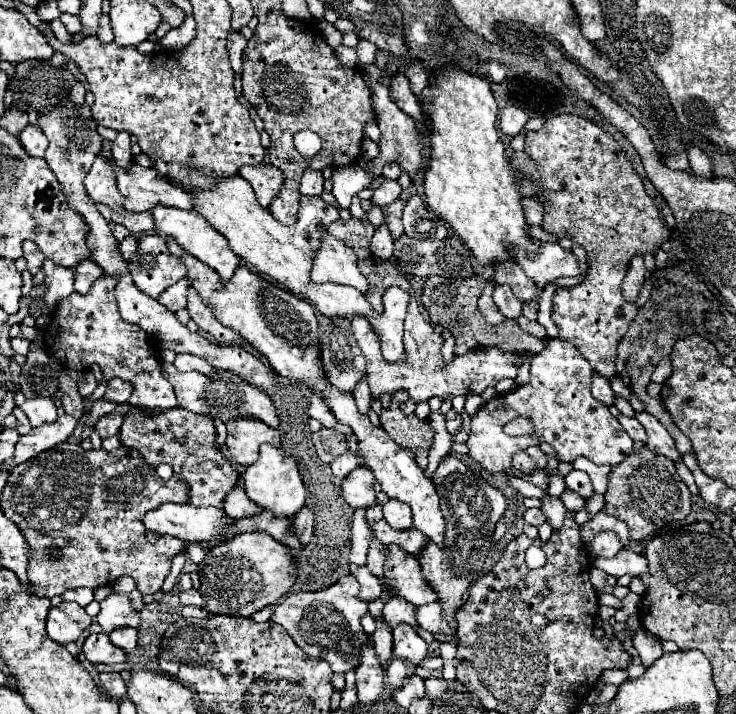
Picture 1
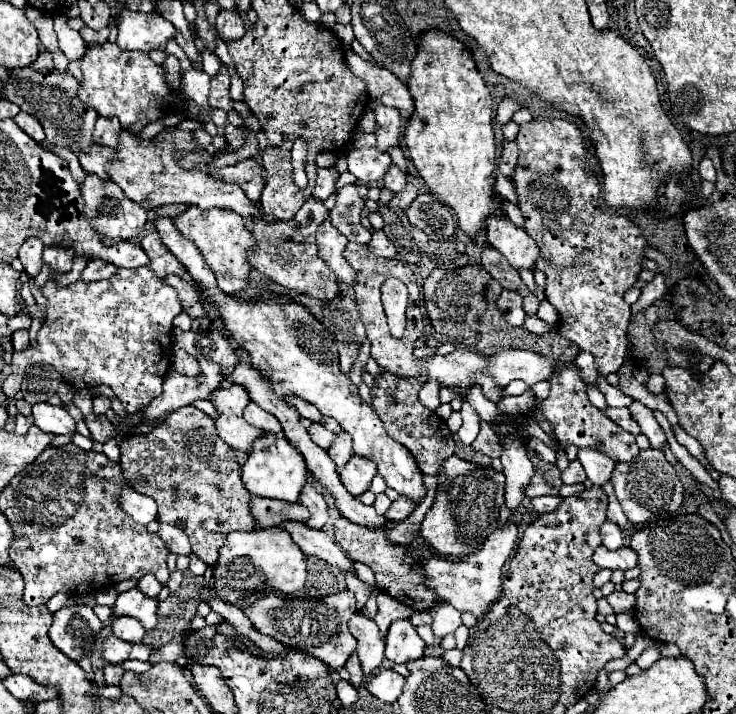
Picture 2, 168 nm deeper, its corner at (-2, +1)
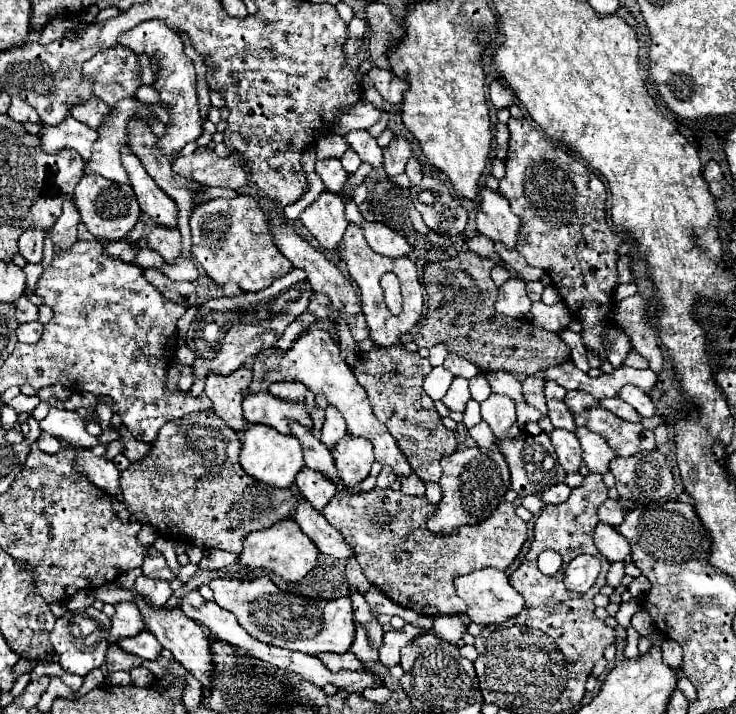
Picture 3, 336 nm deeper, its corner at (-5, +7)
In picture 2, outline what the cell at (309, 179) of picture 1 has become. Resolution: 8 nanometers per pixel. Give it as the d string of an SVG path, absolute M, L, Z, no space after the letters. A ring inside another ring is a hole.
M336 167L330 169L318 169L318 177L316 177L316 187L314 187L314 197L324 201L328 199L332 193L336 193L336 181L338 181L340 173Z

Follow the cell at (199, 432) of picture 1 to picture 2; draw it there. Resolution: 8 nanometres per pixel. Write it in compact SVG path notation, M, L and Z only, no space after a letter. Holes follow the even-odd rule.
M188 405L188 407L180 407L176 409L176 419L172 419L176 427L170 427L166 421L162 425L158 425L152 433L148 435L130 435L130 437L124 437L120 441L120 451L122 451L122 457L120 457L120 467L122 467L122 473L124 473L124 479L128 481L128 485L144 495L150 495L156 503L158 503L158 521L162 523L170 523L170 525L176 525L178 521L184 523L184 533L188 535L190 539L190 545L192 545L192 551L206 563L206 565L214 565L218 561L218 551L220 547L224 545L226 541L226 535L232 533L232 531L252 531L254 529L254 517L252 517L252 511L248 511L248 499L252 499L252 495L246 491L246 487L242 485L242 479L240 479L240 465L236 461L236 453L218 437L216 429L214 429L214 419L208 417L206 413L202 413L200 409Z

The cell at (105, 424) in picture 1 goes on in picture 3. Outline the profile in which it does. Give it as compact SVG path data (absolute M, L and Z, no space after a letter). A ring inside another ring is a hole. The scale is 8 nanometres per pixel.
M291 269L263 291L241 297L211 299L201 305L187 333L187 345L203 347L205 353L205 357L197 357L193 363L193 379L205 379L211 373L229 375L245 365L249 357L257 355L265 347L271 347L283 335L285 327L307 309L311 293L307 275L303 275L299 269Z

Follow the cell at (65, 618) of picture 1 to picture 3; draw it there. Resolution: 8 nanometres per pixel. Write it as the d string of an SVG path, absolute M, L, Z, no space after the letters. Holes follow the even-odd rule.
M93 607L81 611L67 611L63 617L59 617L55 621L55 629L49 635L59 665L75 675L87 675L91 669L101 667L101 663L105 661L105 651L109 647L109 625L111 619Z

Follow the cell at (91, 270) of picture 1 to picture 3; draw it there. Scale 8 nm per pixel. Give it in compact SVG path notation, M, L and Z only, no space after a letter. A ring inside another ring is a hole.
M113 241L105 247L105 253L113 259L121 259L125 263L133 263L135 261L135 247L137 245L131 245L131 243L125 243L125 241Z

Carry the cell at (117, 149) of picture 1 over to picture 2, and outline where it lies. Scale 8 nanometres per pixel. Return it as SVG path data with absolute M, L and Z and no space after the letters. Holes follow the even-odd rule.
M98 117L94 133L92 133L92 141L98 145L106 145L116 149L118 143L118 133L120 133L120 121L116 121L116 117Z

